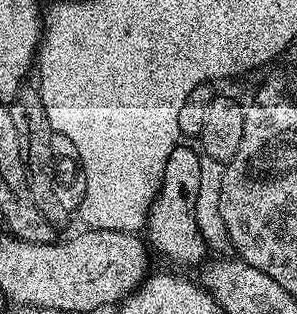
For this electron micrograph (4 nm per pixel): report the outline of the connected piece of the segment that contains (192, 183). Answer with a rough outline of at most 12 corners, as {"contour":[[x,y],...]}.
{"contour":[[195,147],[168,160],[146,240],[172,264],[203,265],[196,203],[206,184]]}

